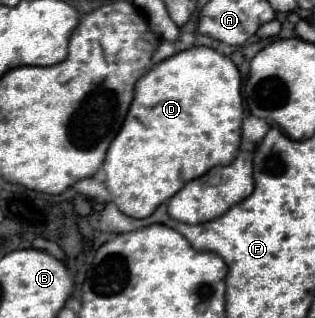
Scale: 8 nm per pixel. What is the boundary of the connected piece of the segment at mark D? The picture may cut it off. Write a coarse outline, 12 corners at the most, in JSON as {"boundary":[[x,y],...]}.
{"boundary":[[193,46],[145,74],[103,162],[131,218],[233,162],[233,60]]}

